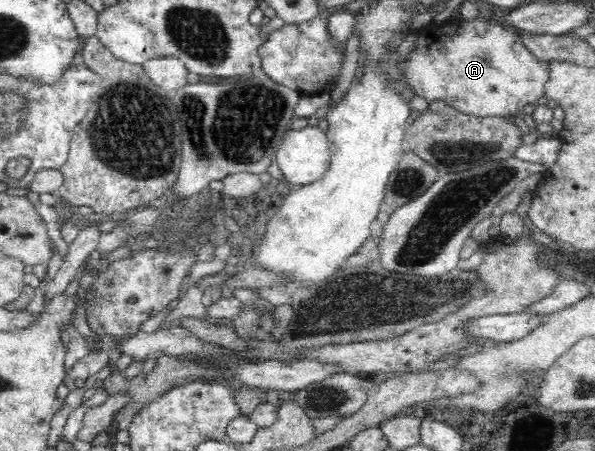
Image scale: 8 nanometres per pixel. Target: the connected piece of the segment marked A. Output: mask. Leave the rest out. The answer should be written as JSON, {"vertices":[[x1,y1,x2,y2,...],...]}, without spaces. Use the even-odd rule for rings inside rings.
{"vertices":[[450,18,432,24,436,24,436,27,424,27,416,33,419,36,416,53,408,55,400,65,402,79,412,85,414,93,424,97,429,105,434,100,442,100,442,103,448,104,450,108,456,108,468,116,506,118,506,115,523,113,523,107,528,103,536,103,545,94,545,85,549,81,550,68,553,66,549,65,548,61,534,57,529,49,522,45,520,37,514,31,504,29,500,23,490,23,486,19,464,21]]}

